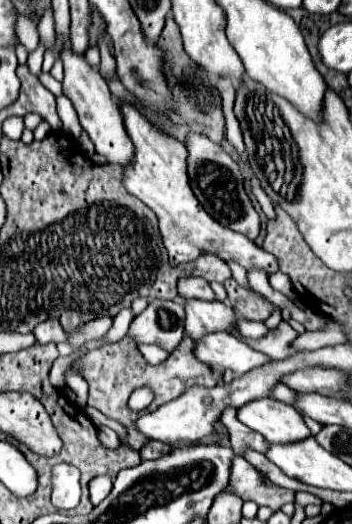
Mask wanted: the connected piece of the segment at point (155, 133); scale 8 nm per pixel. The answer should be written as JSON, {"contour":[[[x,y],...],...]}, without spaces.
{"contour":[[[119,103],[125,129],[129,139],[135,145],[135,155],[131,163],[123,167],[123,185],[125,189],[141,199],[147,207],[155,211],[159,217],[159,231],[163,237],[163,245],[169,251],[169,261],[173,265],[177,263],[187,263],[197,259],[201,253],[209,251],[219,255],[221,259],[237,261],[245,269],[257,267],[267,273],[277,271],[277,259],[257,247],[253,241],[249,241],[245,235],[231,231],[229,227],[223,227],[217,223],[197,201],[189,187],[189,177],[187,177],[187,165],[185,165],[185,145],[175,139],[173,135],[167,135],[159,127],[155,127],[145,115],[141,115],[131,103]]]}

